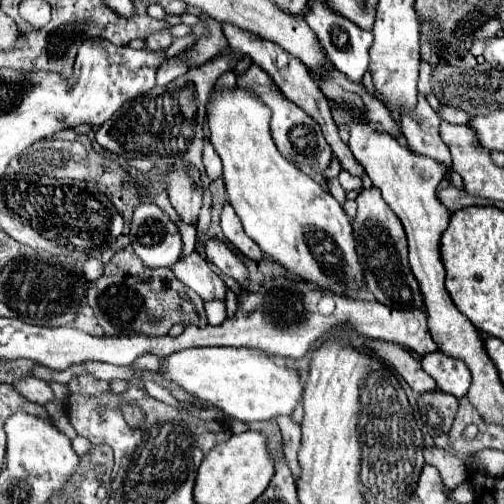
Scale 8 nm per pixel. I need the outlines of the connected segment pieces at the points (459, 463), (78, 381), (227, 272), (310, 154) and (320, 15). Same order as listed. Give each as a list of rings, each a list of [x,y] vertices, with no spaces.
[[[433,445],[433,447],[425,447],[423,455],[425,455],[425,463],[439,469],[441,481],[447,491],[453,491],[459,483],[463,483],[467,479],[467,469],[463,465],[463,459],[459,459],[451,451],[439,449]]]
[[[83,373],[71,379],[71,383],[67,383],[69,391],[79,391],[83,395],[99,395],[103,391],[111,391],[107,381],[101,381],[97,377],[93,377],[91,373]]]
[[[217,237],[207,239],[207,259],[215,265],[215,269],[221,269],[225,277],[233,277],[237,283],[243,283],[247,279],[247,267],[245,263]]]
[[[251,65],[243,75],[237,77],[237,85],[243,87],[243,89],[253,89],[261,99],[263,103],[267,103],[267,107],[271,107],[273,111],[273,119],[271,119],[271,135],[273,135],[273,141],[277,145],[277,149],[281,151],[283,157],[287,157],[291,163],[295,163],[297,169],[301,169],[303,173],[307,173],[315,183],[323,185],[327,183],[327,179],[323,177],[323,171],[327,169],[327,165],[331,163],[331,147],[329,143],[325,141],[323,133],[321,133],[321,127],[303,111],[299,109],[295,103],[291,103],[289,99],[285,99],[279,91],[277,91],[277,85],[273,83],[273,79],[267,75],[267,71],[263,71],[259,65]]]
[[[313,1],[313,3],[307,5],[305,21],[319,35],[319,41],[323,43],[323,47],[327,51],[327,57],[331,59],[335,69],[345,73],[351,81],[359,83],[363,79],[365,71],[367,71],[367,65],[369,65],[369,47],[373,43],[373,33],[357,27],[353,21],[339,15],[327,3],[321,3],[321,1]]]

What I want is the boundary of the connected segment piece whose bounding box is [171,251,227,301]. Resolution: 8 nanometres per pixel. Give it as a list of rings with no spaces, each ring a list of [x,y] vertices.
[[[193,251],[187,257],[179,257],[179,261],[171,265],[171,271],[183,285],[187,285],[197,295],[201,295],[203,301],[211,301],[215,297],[225,299],[227,287],[223,279],[213,271],[213,267],[199,253]]]

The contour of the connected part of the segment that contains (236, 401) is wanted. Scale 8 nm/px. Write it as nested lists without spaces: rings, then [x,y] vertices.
[[[249,347],[183,349],[163,361],[161,371],[165,379],[179,383],[189,395],[223,409],[227,417],[247,423],[291,415],[303,393],[297,371],[277,365],[273,355]]]

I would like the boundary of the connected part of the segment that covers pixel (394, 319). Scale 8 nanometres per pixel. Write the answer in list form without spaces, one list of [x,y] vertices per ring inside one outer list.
[[[353,301],[353,323],[355,319],[361,317],[361,335],[369,339],[381,339],[381,341],[391,341],[399,343],[403,347],[409,347],[417,355],[427,355],[437,349],[437,343],[431,339],[431,333],[427,329],[427,315],[423,309],[409,309],[409,311],[399,311],[391,307],[383,307],[383,303],[377,301]]]

